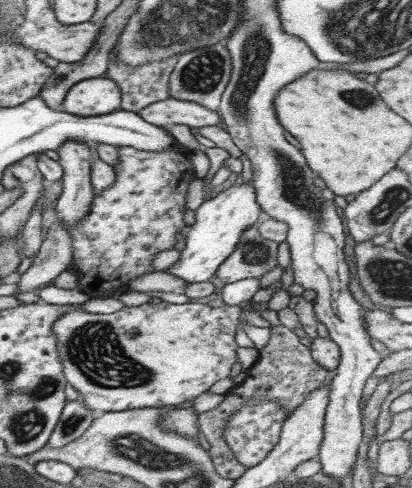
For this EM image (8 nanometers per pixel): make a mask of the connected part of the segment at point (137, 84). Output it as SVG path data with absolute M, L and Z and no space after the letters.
M113 51L110 52L108 59L106 78L116 83L120 90L121 100L119 109L135 113L135 111L145 108L151 103L156 103L157 101L168 98L168 81L174 69L174 65L176 65L178 53L164 57L162 60L146 62L146 64L142 64L142 66L138 66L138 68L130 68L130 66L122 64L120 60L116 60Z

